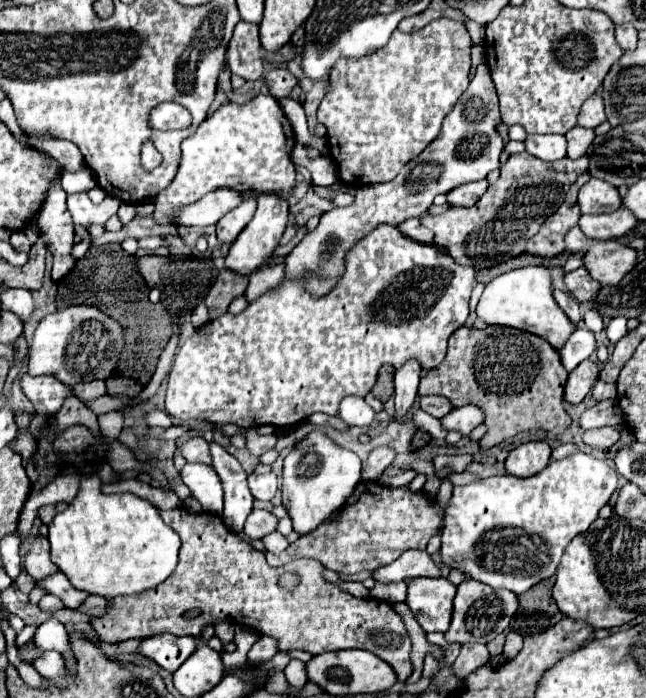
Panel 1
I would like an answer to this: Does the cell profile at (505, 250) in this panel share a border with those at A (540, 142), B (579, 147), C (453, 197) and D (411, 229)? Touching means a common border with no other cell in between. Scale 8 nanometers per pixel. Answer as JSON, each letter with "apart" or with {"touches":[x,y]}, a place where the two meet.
{"A":{"touches":[543,159]},"B":{"touches":[577,157]},"C":{"touches":[474,204]},"D":{"touches":[427,228]}}

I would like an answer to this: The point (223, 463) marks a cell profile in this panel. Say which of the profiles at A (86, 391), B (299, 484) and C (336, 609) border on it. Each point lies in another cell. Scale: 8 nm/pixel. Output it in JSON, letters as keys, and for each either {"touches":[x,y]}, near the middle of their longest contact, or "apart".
{"A":"apart","B":"apart","C":{"touches":[227,526]}}

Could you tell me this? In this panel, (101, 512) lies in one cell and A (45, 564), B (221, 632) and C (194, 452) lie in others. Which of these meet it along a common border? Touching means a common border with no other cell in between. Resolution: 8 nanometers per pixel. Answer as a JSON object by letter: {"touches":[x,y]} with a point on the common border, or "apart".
{"A":{"touches":[49,555]},"B":"apart","C":"apart"}

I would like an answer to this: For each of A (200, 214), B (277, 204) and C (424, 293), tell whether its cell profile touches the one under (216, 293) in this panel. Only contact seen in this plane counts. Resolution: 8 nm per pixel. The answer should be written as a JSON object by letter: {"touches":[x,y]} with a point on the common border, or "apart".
{"A":"apart","B":{"touches":[236,273]},"C":{"touches":[217,317]}}

